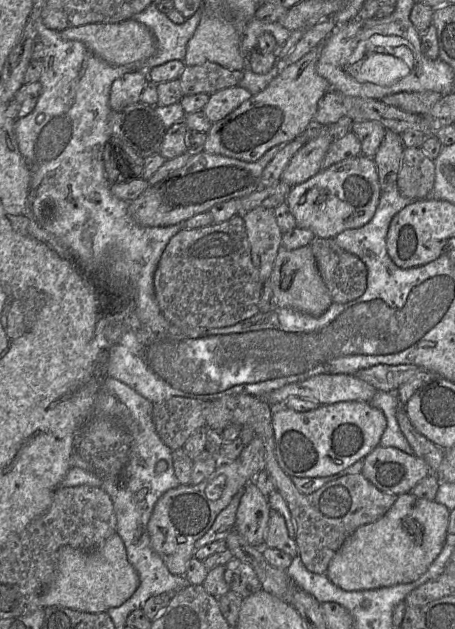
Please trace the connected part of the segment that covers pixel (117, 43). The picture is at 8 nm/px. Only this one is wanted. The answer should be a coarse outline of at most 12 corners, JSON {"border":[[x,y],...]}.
{"border":[[134,19],[60,32],[114,66],[145,63],[152,31]]}

